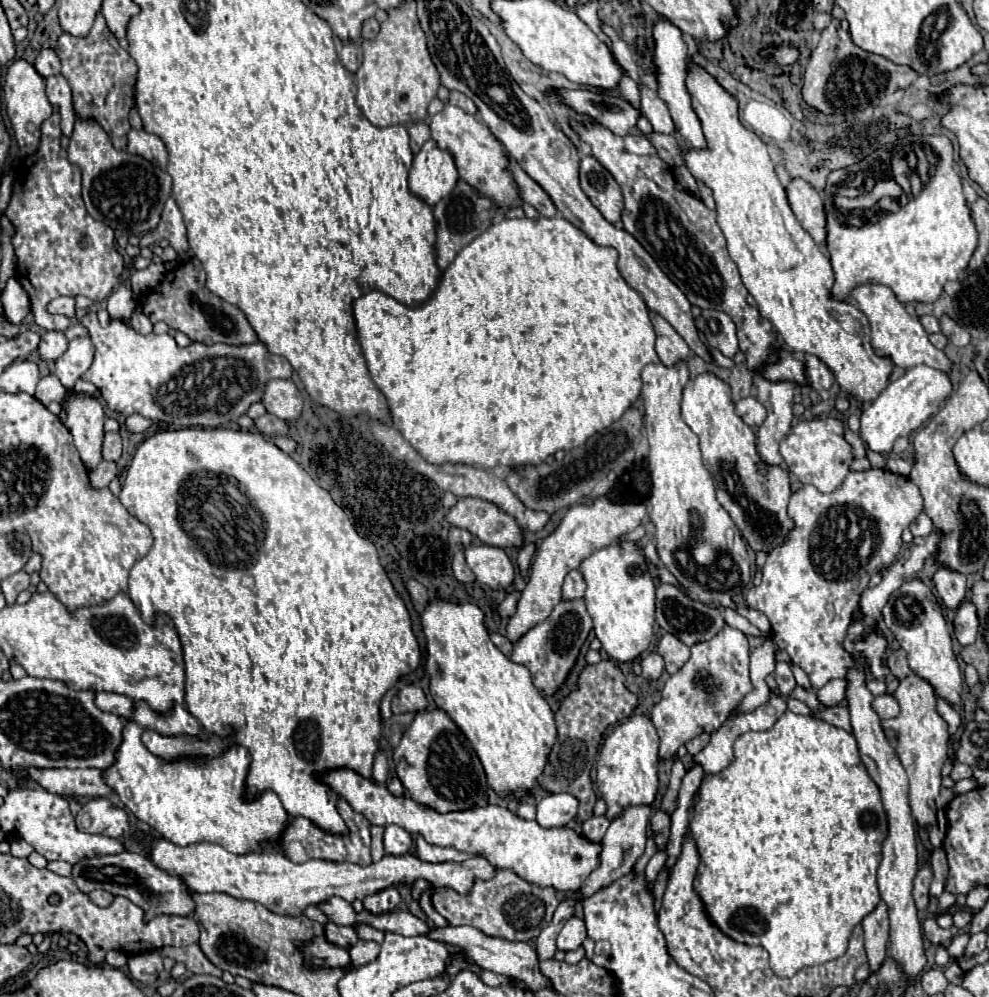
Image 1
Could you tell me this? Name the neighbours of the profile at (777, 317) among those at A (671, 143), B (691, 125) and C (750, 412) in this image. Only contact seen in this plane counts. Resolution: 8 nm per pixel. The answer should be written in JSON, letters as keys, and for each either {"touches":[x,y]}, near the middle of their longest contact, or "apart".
{"A":{"touches":[682,154]},"B":{"touches":[694,112]},"C":"apart"}

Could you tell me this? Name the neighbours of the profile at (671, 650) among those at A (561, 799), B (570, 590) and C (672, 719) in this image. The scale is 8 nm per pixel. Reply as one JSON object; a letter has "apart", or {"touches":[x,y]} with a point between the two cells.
{"A":"apart","B":"apart","C":{"touches":[683,664]}}

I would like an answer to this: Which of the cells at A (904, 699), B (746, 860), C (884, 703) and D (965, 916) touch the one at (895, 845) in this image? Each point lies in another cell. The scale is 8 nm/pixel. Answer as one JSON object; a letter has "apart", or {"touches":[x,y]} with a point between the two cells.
{"A":{"touches":[908,784]},"B":{"touches":[882,806]},"C":{"touches":[875,710]},"D":"apart"}

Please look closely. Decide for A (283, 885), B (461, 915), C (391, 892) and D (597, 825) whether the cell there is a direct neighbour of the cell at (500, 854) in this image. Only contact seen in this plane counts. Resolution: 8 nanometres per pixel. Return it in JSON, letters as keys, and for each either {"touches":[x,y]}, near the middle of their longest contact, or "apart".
{"A":{"touches":[488,861]},"B":{"touches":[526,879]},"C":"apart","D":{"touches":[588,840]}}

